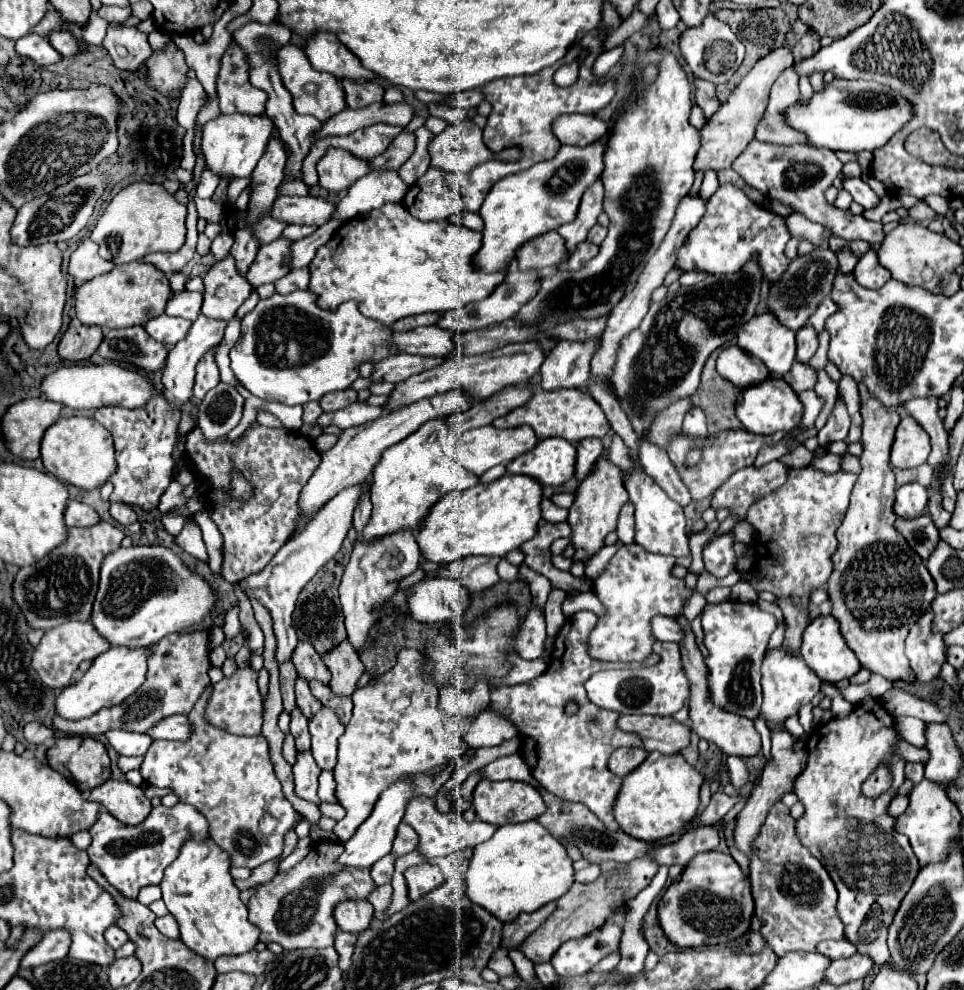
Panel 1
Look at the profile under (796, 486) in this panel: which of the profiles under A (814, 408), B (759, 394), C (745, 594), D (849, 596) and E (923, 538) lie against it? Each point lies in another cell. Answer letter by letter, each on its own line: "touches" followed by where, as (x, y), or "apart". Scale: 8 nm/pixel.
A: apart
B: apart
C: touches (753, 587)
D: touches (837, 529)
E: apart

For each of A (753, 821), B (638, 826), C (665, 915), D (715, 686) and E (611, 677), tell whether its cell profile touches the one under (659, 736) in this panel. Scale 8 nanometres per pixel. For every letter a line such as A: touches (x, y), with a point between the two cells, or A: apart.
A: apart
B: touches (663, 753)
C: apart
D: apart
E: touches (645, 714)

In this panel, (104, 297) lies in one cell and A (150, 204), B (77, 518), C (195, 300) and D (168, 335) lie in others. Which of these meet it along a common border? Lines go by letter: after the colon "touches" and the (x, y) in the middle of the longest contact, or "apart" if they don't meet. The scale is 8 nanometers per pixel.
A: touches (128, 262)
B: apart
C: touches (166, 304)
D: touches (152, 318)

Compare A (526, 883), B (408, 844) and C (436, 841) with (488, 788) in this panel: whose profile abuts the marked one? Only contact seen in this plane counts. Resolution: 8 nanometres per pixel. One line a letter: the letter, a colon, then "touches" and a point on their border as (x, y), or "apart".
A: touches (517, 822)
B: apart
C: touches (487, 822)

